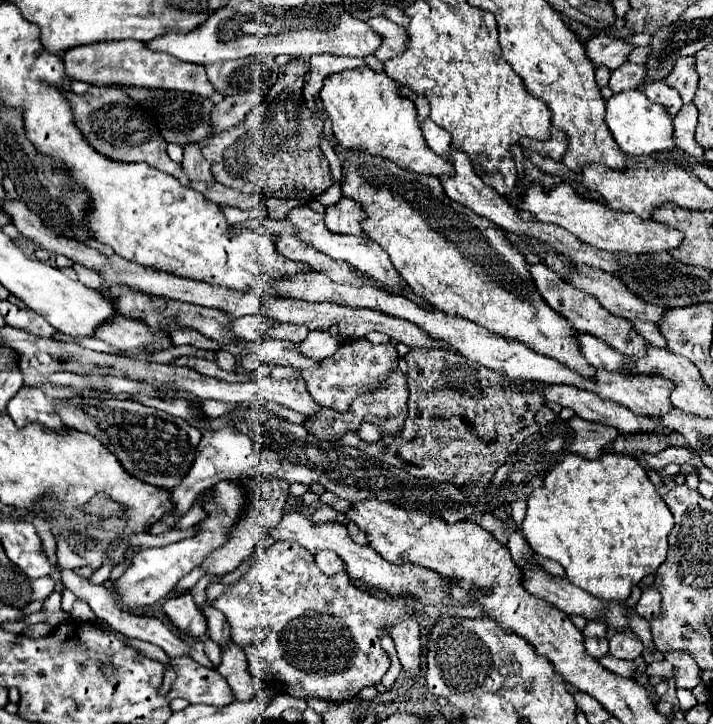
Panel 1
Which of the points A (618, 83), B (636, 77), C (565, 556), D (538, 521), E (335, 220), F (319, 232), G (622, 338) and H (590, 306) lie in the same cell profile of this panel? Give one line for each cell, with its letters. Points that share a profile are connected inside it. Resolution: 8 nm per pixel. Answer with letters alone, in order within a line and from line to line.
A B
C D
E
F
G H

